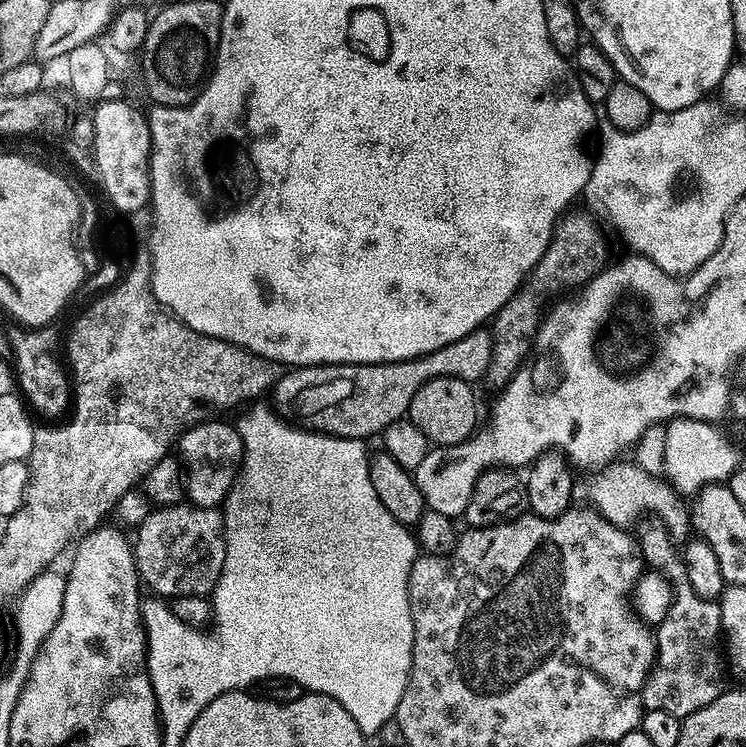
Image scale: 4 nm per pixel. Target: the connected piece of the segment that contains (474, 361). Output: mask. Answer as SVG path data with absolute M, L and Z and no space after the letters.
M487 327L476 328L470 334L438 350L409 360L395 360L385 364L314 364L293 367L275 381L270 392L273 400L271 403L283 419L289 422L295 421L297 425L314 432L323 432L325 436L345 436L348 440L364 440L369 438L368 436L379 437L386 430L386 426L390 426L390 422L407 417L410 402L414 402L414 394L418 394L418 390L426 386L426 382L443 376L469 382L483 381L487 375L491 357L491 331Z

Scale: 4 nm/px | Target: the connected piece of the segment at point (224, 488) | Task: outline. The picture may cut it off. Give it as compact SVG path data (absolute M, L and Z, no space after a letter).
M209 418L194 424L180 437L178 456L184 469L187 499L203 508L220 508L228 497L236 475L240 473L240 463L244 460L239 427L235 423L227 424L224 418Z

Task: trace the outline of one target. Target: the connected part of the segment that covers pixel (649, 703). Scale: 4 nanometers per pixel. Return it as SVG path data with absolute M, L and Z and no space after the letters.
M686 582L677 583L670 610L654 635L656 663L644 684L645 709L666 710L666 714L683 718L694 714L694 710L702 710L702 706L710 706L726 688L719 603L698 597Z

